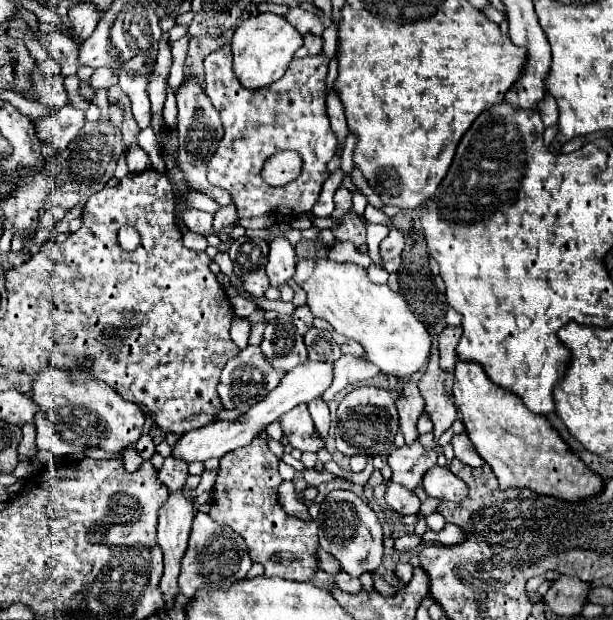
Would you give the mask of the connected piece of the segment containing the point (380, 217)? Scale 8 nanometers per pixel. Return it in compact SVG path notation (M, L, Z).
M369 203L367 204L367 206L365 208L364 216L371 223L383 224L383 225L387 226L389 229L393 228L390 224L389 217L386 216L382 211L378 211L376 208L374 208Z

